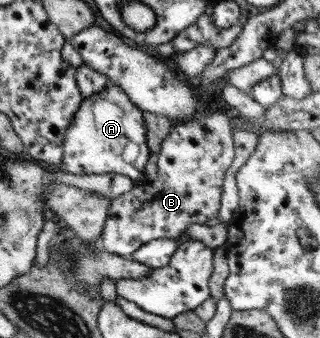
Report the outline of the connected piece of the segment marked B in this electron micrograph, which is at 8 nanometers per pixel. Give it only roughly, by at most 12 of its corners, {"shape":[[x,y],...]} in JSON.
{"shape":[[231,112],[175,121],[157,178],[109,203],[99,236],[125,258],[218,216]]}

